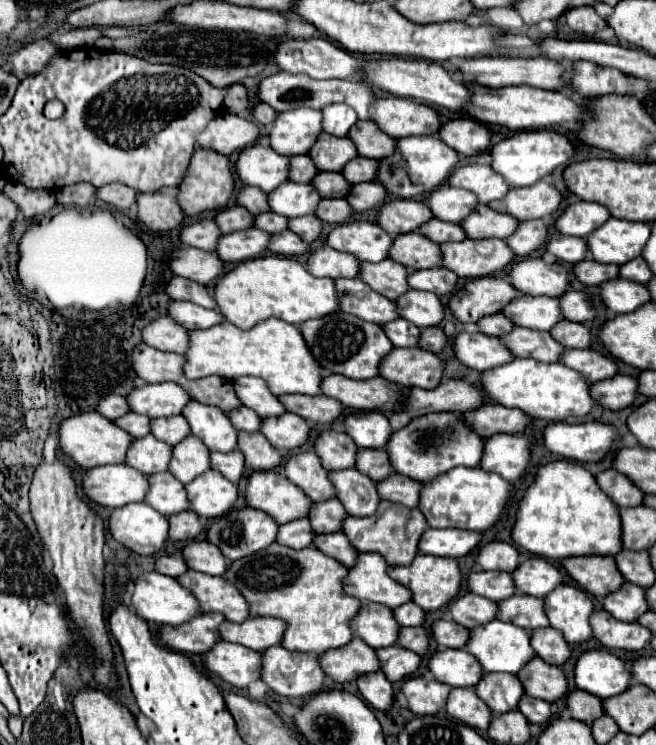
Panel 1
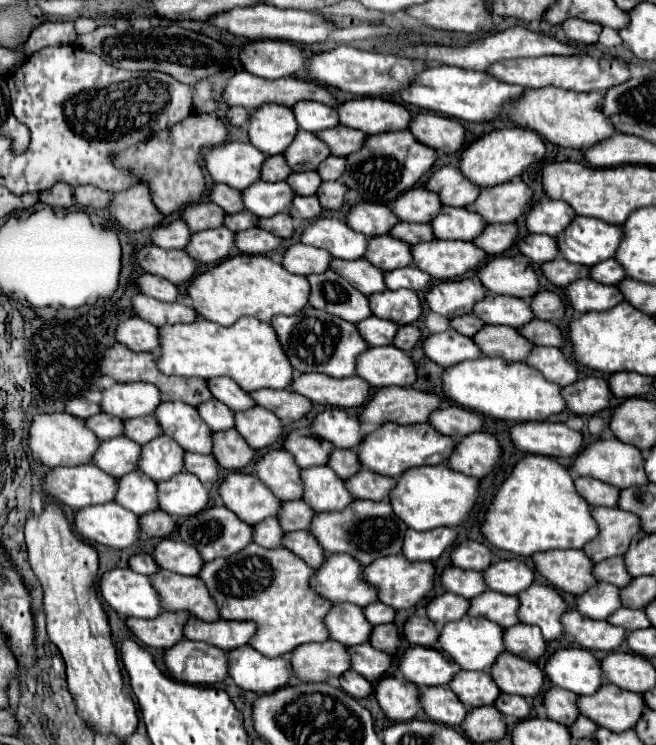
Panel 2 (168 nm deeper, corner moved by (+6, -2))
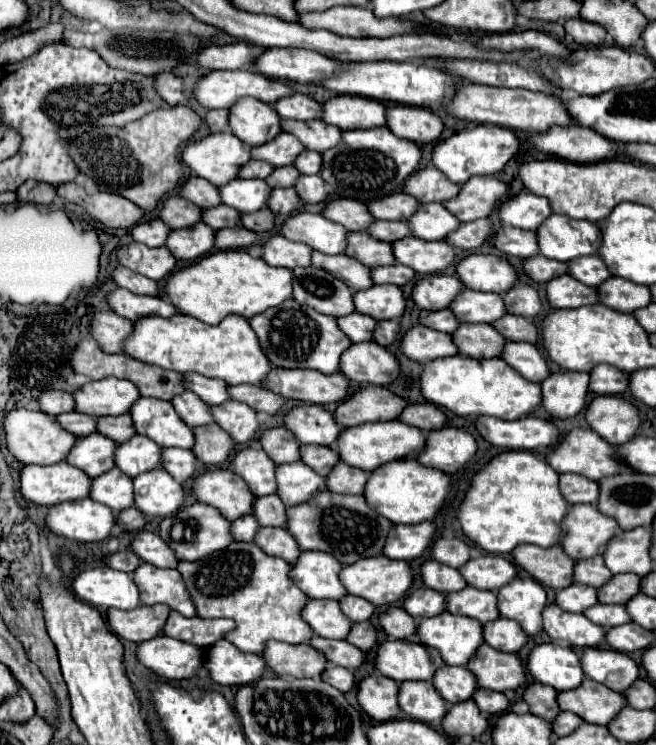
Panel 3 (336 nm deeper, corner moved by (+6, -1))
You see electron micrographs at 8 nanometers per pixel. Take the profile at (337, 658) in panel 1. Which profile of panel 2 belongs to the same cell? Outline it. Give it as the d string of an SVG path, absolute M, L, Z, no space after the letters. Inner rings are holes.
M335 640L297 646L291 652L289 664L301 682L325 682L327 678L341 676L351 668L345 646Z

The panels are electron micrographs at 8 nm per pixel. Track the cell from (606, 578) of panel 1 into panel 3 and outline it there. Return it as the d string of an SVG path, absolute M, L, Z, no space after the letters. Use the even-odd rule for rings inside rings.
M521 545L511 555L515 557L517 565L533 575L533 579L539 581L543 587L563 589L575 583L575 559L571 559L563 551L563 547L545 549L537 545Z

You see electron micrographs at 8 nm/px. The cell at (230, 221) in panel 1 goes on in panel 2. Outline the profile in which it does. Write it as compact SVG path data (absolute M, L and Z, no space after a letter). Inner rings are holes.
M197 202L197 204L187 204L179 218L185 220L185 224L189 224L191 232L199 232L199 230L223 226L225 212L217 204Z

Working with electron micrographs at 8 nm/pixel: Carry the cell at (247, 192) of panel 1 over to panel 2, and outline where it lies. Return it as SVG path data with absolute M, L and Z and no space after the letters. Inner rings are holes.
M213 184L211 192L207 194L209 200L217 206L221 206L227 214L233 214L233 212L241 212L245 206L241 202L241 192L225 186L225 184Z

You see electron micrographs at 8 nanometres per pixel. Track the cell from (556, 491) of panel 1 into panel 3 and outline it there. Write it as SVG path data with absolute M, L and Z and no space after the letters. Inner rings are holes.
M505 451L473 477L457 519L463 533L479 547L495 555L507 555L521 543L561 545L565 537L561 523L567 513L569 503L559 491L559 475L553 467L531 451Z

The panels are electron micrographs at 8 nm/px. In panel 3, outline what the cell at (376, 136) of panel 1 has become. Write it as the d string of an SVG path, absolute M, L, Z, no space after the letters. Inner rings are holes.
M321 119L313 121L281 121L283 131L289 131L297 135L297 139L311 151L327 151L341 143L341 129L333 127L329 123L323 123Z

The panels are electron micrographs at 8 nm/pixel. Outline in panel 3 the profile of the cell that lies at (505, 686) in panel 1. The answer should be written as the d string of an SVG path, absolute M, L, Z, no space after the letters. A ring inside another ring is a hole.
M443 665L433 677L433 685L447 703L455 705L473 697L477 689L477 679L467 667Z

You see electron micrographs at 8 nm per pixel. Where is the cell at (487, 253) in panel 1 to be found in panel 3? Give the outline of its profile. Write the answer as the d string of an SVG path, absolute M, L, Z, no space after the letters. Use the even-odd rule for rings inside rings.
M409 237L393 243L393 251L395 259L401 265L407 265L423 275L447 269L457 255L455 247L447 241L423 241L419 237Z

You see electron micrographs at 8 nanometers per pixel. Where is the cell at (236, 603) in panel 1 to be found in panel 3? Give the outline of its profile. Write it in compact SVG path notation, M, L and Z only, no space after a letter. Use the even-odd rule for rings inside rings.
M141 563L133 573L135 583L141 587L143 605L165 603L185 617L195 617L193 599L177 569L159 569L151 563Z

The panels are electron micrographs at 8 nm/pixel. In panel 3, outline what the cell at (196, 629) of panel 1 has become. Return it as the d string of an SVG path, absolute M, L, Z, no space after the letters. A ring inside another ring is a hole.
M141 605L141 607L137 607L137 611L109 609L107 619L109 619L111 629L115 629L115 633L121 639L127 639L133 643L143 643L143 641L155 639L157 635L163 633L169 613L171 613L171 609L165 605L157 605L157 607Z

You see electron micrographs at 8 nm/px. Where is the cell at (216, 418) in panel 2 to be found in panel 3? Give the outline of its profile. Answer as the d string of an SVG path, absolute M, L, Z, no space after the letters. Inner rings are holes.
M191 391L177 395L177 399L173 399L171 403L173 403L175 411L181 415L181 419L185 419L185 423L189 423L189 427L201 427L201 425L213 423L209 405L205 401L201 401L201 397L193 395Z

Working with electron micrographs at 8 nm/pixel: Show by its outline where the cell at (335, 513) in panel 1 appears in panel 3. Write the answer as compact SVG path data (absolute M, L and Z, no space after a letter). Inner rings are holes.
M279 495L259 497L253 505L253 515L261 527L285 527L287 525L287 507Z

